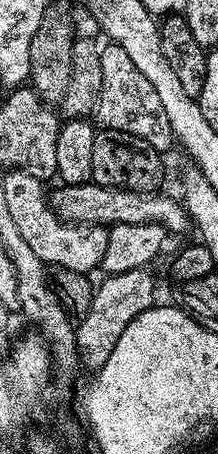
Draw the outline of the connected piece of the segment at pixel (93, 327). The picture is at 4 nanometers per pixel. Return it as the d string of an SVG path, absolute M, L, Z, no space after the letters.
M135 268L125 272L113 272L105 275L104 281L95 285L93 302L89 312L79 321L76 328L76 351L79 363L85 364L91 370L99 370L110 358L122 330L138 318L150 307L157 303L156 280L151 276L148 268Z

